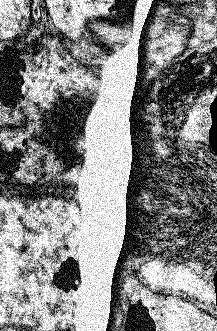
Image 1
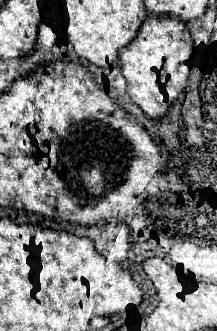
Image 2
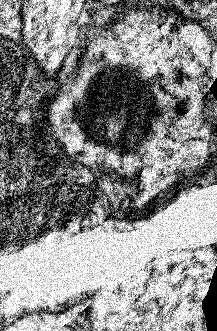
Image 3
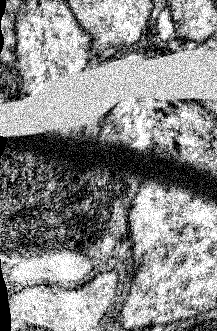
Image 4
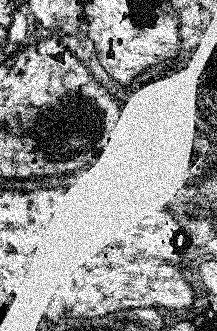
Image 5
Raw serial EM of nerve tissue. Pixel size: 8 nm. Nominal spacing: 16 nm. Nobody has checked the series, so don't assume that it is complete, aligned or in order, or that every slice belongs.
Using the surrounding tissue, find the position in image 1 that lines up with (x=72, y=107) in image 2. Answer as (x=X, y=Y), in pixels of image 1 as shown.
(x=60, y=83)

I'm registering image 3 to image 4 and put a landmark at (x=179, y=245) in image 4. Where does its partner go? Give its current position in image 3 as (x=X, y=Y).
(x=147, y=320)

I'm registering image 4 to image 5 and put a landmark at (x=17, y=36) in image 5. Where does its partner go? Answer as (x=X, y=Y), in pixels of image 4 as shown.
(x=167, y=36)

